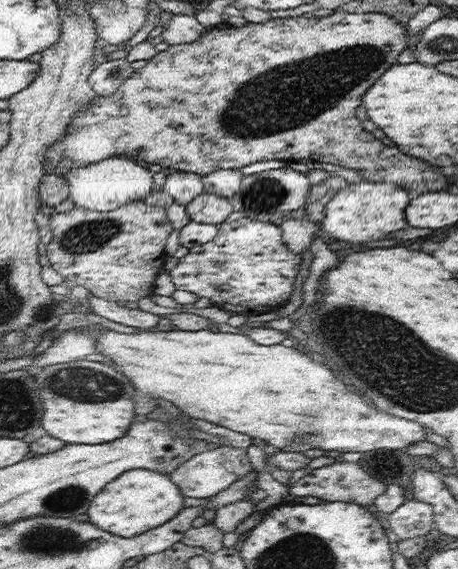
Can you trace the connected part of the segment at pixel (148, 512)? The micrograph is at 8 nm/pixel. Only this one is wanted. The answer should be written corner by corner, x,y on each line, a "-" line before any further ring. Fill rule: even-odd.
130,469
105,485
86,506
88,521
119,537
135,537
173,519
183,509
183,497
169,475
150,469

